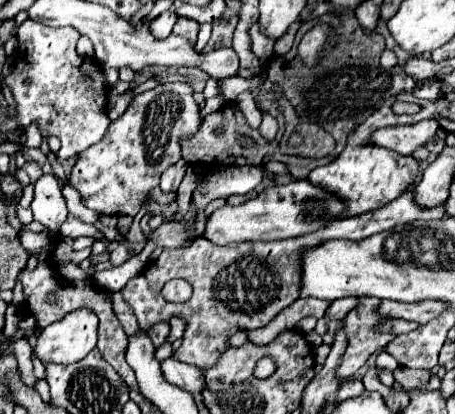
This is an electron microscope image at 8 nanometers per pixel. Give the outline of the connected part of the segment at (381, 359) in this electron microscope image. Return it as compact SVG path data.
M386 351L378 353L378 357L376 357L376 369L380 369L380 371L384 371L384 369L394 371L396 367L398 367L398 361L390 353L386 353Z

